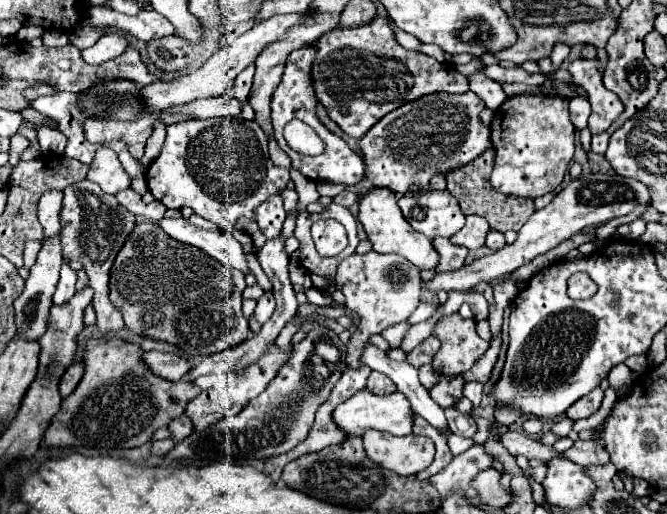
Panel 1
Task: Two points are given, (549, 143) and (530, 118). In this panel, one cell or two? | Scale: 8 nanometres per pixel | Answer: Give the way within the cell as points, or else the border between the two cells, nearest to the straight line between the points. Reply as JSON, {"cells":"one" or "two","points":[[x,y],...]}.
{"cells":"one","points":[[532,136]]}

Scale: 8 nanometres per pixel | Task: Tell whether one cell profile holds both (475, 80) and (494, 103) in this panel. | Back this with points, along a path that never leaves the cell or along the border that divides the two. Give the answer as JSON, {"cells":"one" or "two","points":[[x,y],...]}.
{"cells":"one","points":[[483,92]]}

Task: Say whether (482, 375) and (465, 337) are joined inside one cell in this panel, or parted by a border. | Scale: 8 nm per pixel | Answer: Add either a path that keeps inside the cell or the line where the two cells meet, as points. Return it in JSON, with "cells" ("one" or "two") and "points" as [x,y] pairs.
{"cells":"two","points":[[463,375],[464,373],[466,373],[466,371],[469,371],[482,358],[482,355],[484,355],[484,353],[488,350],[489,342]]}

